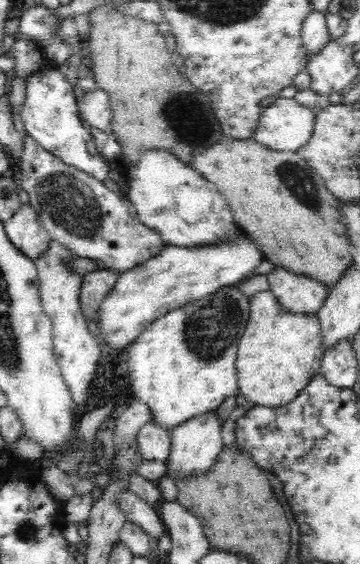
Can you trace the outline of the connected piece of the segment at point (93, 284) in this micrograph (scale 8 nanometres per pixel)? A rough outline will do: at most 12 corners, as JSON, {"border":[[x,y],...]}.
{"border":[[98,269],[82,276],[79,302],[84,317],[112,288],[119,272]]}

